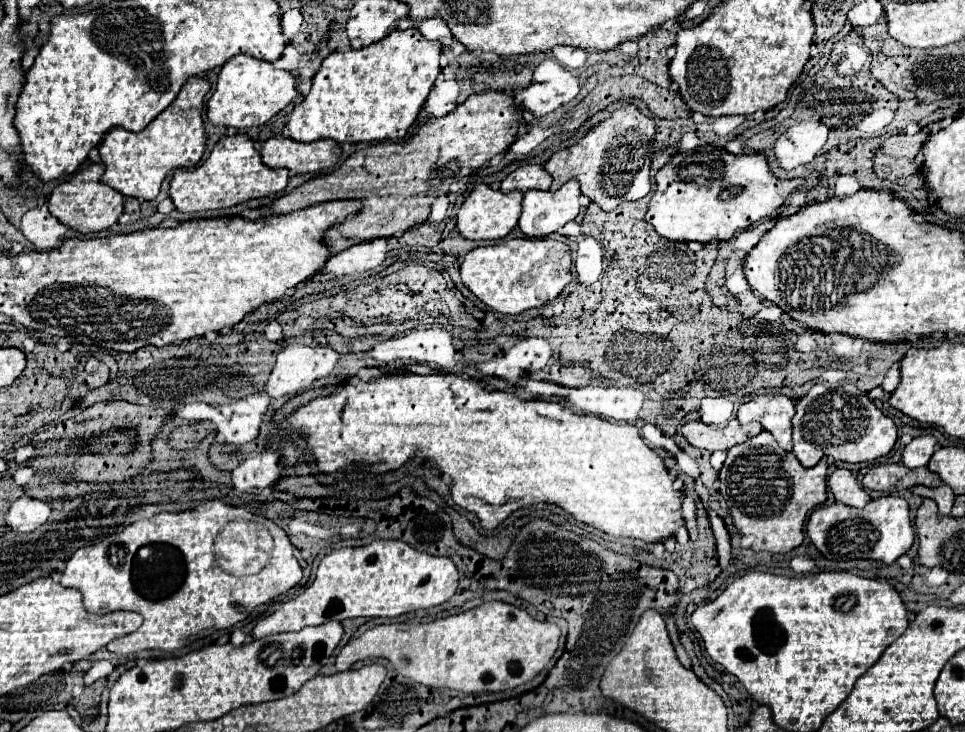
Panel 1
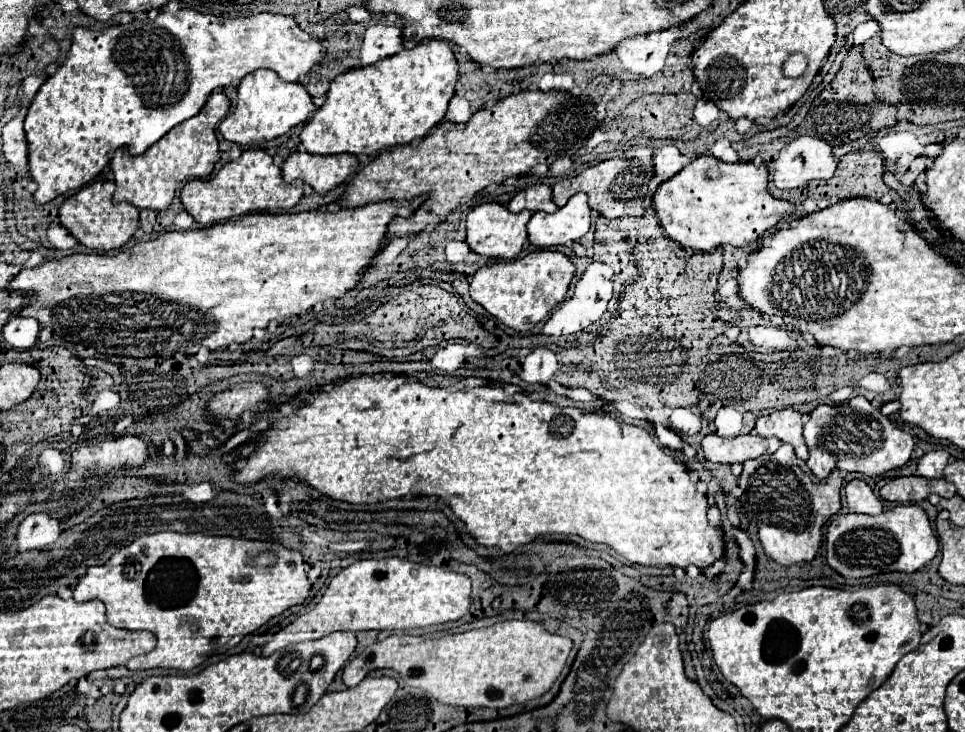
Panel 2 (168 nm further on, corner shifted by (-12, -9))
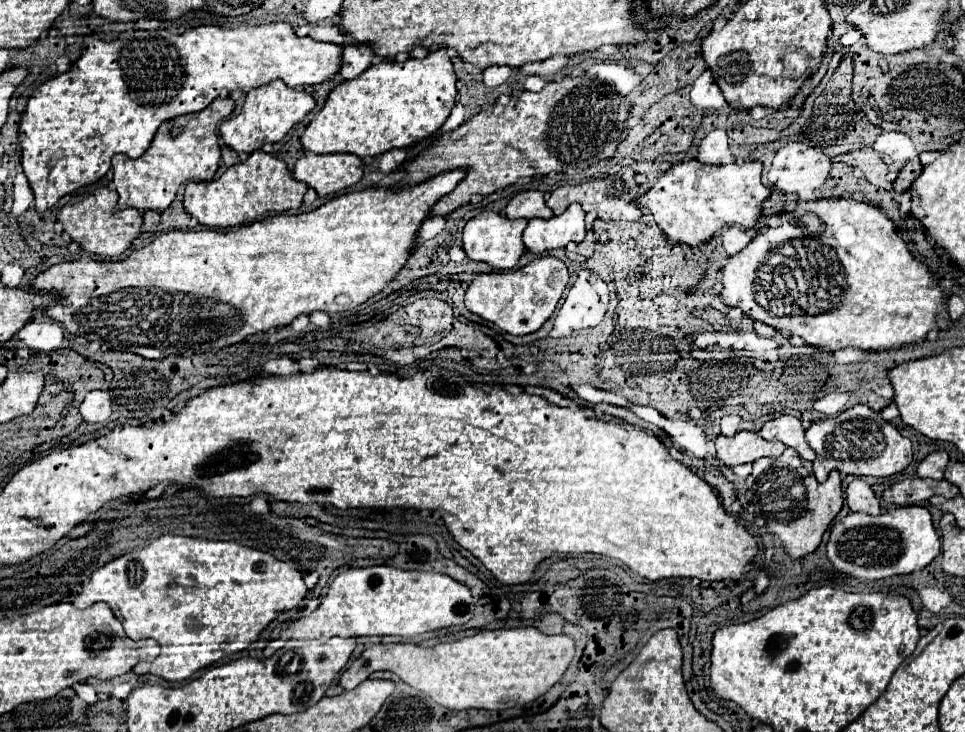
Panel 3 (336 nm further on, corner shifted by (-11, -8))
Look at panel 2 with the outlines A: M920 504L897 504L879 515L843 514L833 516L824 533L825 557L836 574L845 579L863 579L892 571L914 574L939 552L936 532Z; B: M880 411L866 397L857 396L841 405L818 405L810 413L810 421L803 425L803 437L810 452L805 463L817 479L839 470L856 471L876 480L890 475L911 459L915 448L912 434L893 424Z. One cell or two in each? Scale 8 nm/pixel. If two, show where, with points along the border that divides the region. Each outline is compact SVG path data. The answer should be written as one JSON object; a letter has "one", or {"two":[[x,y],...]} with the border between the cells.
{"A":"one","B":"one"}

